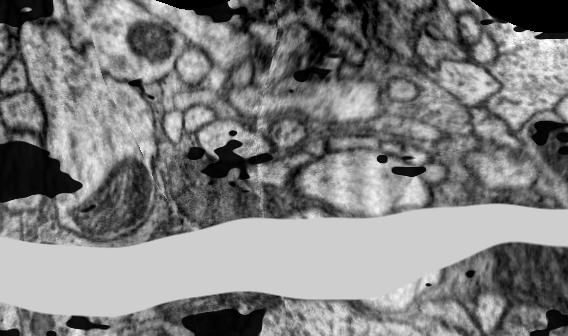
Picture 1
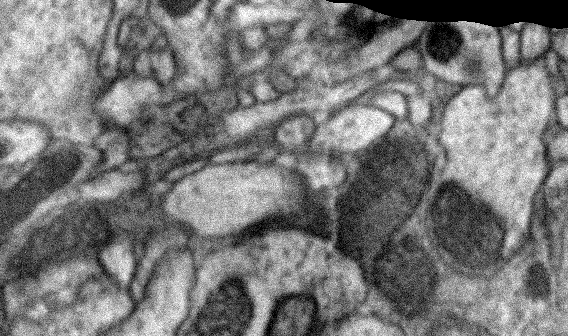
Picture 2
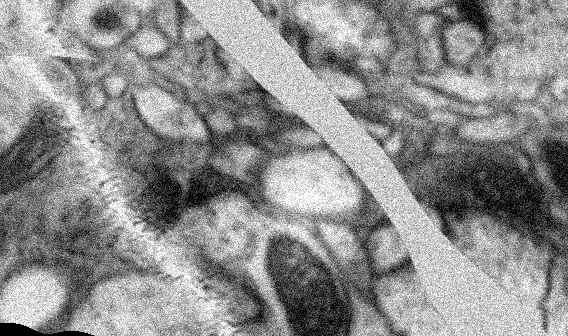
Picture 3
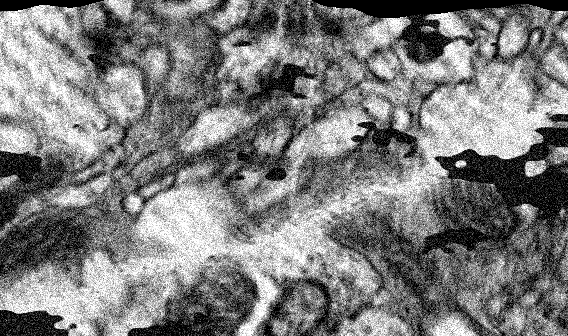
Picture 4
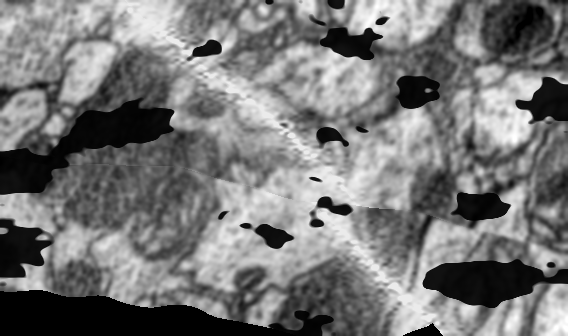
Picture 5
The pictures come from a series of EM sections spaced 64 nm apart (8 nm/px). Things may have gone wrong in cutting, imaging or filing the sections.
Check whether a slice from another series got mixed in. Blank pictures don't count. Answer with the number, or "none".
5

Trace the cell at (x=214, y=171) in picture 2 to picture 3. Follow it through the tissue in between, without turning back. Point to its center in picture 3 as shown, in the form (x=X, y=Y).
(x=310, y=184)

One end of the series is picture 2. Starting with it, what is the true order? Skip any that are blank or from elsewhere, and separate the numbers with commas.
2, 1, 4, 3

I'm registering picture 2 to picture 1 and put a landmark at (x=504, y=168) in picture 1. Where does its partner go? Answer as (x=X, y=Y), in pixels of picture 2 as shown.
(x=101, y=187)

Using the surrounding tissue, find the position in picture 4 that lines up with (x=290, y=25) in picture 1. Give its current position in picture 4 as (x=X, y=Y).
(x=296, y=46)

